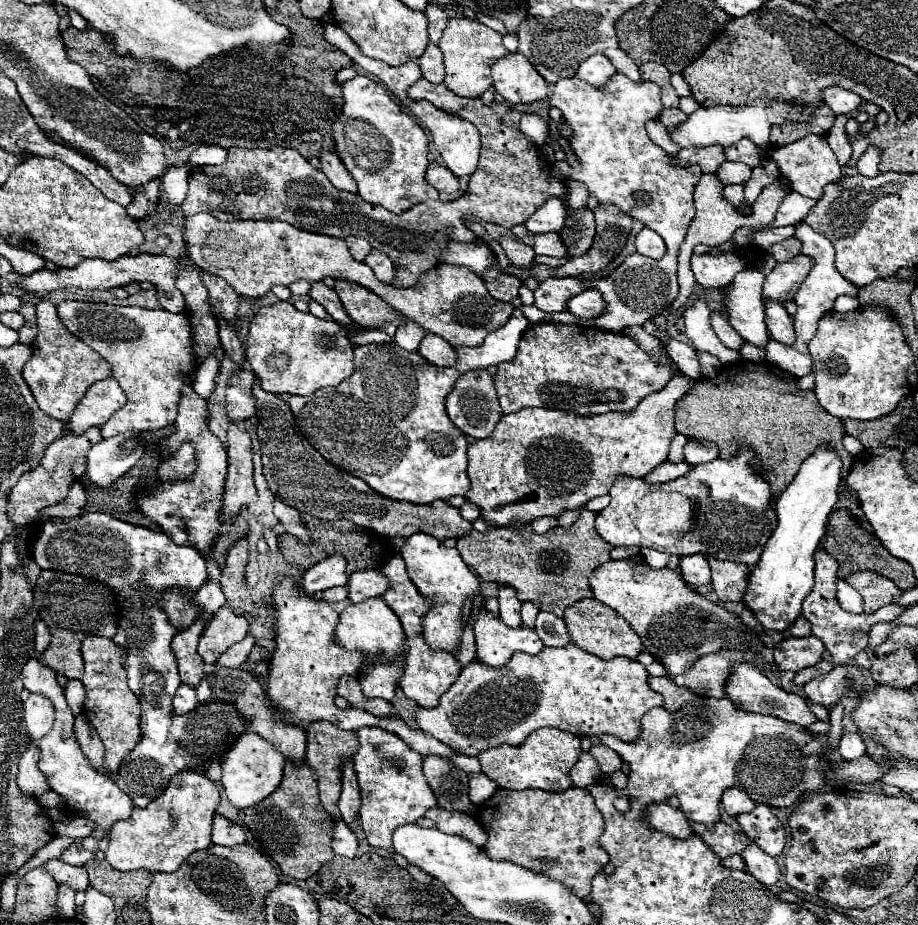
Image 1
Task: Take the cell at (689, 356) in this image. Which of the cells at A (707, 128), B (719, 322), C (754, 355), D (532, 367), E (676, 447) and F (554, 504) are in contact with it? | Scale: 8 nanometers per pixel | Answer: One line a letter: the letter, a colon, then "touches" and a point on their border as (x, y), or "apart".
A: apart
B: apart
C: apart
D: touches (676, 365)
E: apart
F: touches (687, 375)

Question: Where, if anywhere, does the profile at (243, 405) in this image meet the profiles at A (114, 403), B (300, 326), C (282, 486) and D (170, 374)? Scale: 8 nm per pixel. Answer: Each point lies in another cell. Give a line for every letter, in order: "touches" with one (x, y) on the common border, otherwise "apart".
A: apart
B: touches (251, 370)
C: touches (253, 397)
D: apart

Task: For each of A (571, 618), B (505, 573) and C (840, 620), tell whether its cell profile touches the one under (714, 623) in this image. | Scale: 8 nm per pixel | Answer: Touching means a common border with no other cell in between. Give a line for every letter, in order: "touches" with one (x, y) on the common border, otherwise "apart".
A: touches (624, 619)
B: touches (591, 573)
C: apart

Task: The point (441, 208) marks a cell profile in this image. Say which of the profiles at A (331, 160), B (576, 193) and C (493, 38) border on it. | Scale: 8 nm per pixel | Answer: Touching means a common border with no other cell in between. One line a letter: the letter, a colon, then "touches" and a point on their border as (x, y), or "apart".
A: touches (335, 185)
B: touches (566, 191)
C: touches (459, 95)

